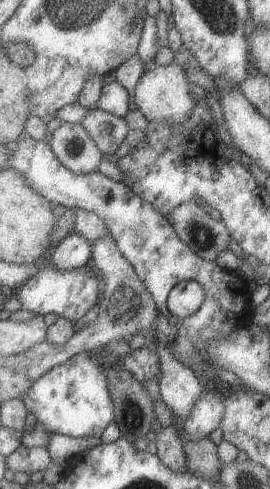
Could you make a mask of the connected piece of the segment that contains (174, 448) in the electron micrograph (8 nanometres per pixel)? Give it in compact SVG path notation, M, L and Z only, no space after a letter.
M173 425L161 426L155 435L156 455L159 459L175 473L185 471L186 461L183 445L177 435L177 429Z

